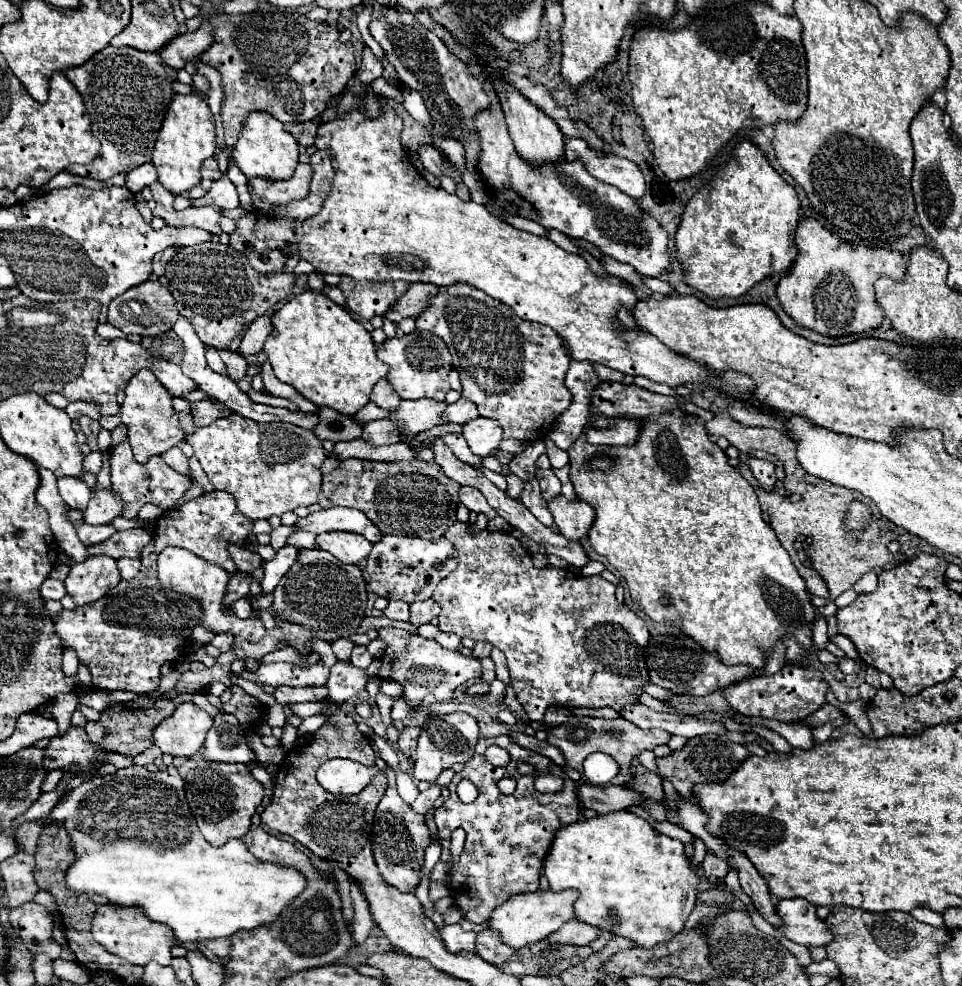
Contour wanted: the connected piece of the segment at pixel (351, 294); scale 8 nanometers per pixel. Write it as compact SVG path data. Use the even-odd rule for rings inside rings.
M342 275L340 285L342 293L346 295L348 307L364 317L372 319L376 315L384 317L386 311L408 291L408 281L356 281L348 275Z

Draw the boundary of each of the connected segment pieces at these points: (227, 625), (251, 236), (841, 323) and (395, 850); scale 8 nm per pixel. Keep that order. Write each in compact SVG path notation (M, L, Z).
M168 547L160 553L158 557L158 579L164 587L180 593L180 595L188 595L192 597L200 607L202 607L202 617L200 617L200 625L206 627L208 631L220 635L220 633L230 633L234 637L242 637L250 643L258 643L266 629L262 625L260 619L240 619L234 615L232 607L224 607L222 601L224 601L224 587L228 587L232 575L222 569L220 565L216 563L210 563L186 549L180 549L180 547Z
M316 151L312 157L310 157L310 167L312 167L312 179L310 179L310 193L304 197L304 199L298 199L298 201L290 201L286 205L276 205L272 209L266 211L248 211L244 217L240 217L236 223L236 231L230 235L230 247L234 247L236 251L240 253L256 253L260 259L258 263L262 267L256 267L256 269L262 269L260 273L266 275L266 273L292 273L294 267L298 265L298 241L302 237L302 221L310 215L316 215L320 211L320 205L324 203L324 197L328 197L328 189L332 187L332 177L334 177L334 169L330 165L330 157L332 153L330 151L324 151L324 157L320 151Z
M802 219L798 223L796 247L798 255L790 271L784 273L776 285L776 297L796 325L826 337L862 335L882 325L884 315L876 303L874 281L880 277L900 281L906 273L902 255L888 249L844 243L816 219Z
M388 767L386 771L388 777L388 789L378 803L376 815L374 815L374 827L372 827L372 851L376 865L380 869L380 875L384 877L386 883L394 885L398 891L414 891L418 881L420 881L420 869L424 863L424 849L430 843L430 833L426 827L424 815L412 813L410 805L402 801L402 797L396 791L394 785L394 771Z

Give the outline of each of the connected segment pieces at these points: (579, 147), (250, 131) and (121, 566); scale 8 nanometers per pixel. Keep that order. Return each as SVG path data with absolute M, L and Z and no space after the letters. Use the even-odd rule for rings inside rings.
M566 139L566 159L580 161L592 177L618 187L632 199L640 199L646 191L642 171L636 163L612 153L600 153L584 139Z
M254 111L248 115L232 151L232 159L246 177L264 177L274 181L282 181L294 175L294 169L298 165L298 155L300 149L294 137L284 129L284 125L276 117L264 111Z
M118 559L116 565L118 565L118 571L120 571L122 579L136 577L136 573L140 569L140 561L138 559Z

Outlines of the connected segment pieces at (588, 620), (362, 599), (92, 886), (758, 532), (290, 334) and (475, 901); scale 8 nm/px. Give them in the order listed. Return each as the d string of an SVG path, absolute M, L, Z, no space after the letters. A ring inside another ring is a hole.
M454 521L450 525L450 531L444 535L448 541L452 541L452 545L458 551L458 567L438 583L438 587L436 587L434 595L432 595L432 599L442 605L442 611L438 615L438 629L440 631L446 631L446 633L454 633L458 637L470 637L474 641L482 639L482 641L488 641L494 647L498 647L506 655L506 659L508 659L510 685L514 687L520 705L524 707L524 711L528 713L528 717L532 721L542 721L546 709L550 709L554 705L564 705L564 707L612 707L612 709L618 711L618 709L622 709L628 703L638 703L640 695L644 693L642 691L642 685L644 683L650 683L648 667L646 667L646 657L644 657L644 649L650 643L650 633L648 633L644 621L636 613L632 613L624 603L618 603L616 601L616 595L614 595L616 587L610 581L602 579L600 575L580 577L580 575L574 575L568 569L556 569L556 567L536 569L532 565L530 553L522 547L522 543L514 535L500 533L500 531L494 531L492 533L488 529L474 531L472 527L474 527L474 523L470 523L470 521L466 521L466 523Z
M300 549L296 563L280 579L274 591L274 605L278 619L300 623L310 629L330 629L330 631L354 631L366 611L366 583L358 565L342 563L332 553L322 549Z
M132 765L118 769L114 775L96 775L80 787L68 789L50 811L46 823L58 823L68 829L74 853L74 863L66 871L70 891L104 895L114 907L138 907L148 919L168 925L180 941L230 937L240 929L254 929L274 921L284 905L304 889L302 873L254 859L240 839L212 847L194 823L184 797L184 781L174 765L156 773Z
M664 415L664 417L644 419L644 433L640 435L640 443L636 443L636 449L604 449L604 447L592 449L592 445L582 443L582 441L584 439L580 439L580 441L576 439L576 443L568 449L568 455L570 455L570 467L572 467L570 481L574 485L574 491L582 501L592 505L596 511L596 519L594 519L594 525L588 533L588 539L590 539L594 551L600 555L606 555L610 565L626 579L634 605L656 623L664 623L664 625L672 623L686 637L692 637L694 641L698 641L706 651L710 649L710 651L718 653L718 657L726 665L750 665L754 669L764 669L764 665L766 665L768 657L774 653L774 647L778 641L784 643L786 663L802 663L804 655L812 649L812 627L818 617L816 607L810 601L806 581L800 577L800 573L792 565L790 555L776 539L772 527L762 519L760 503L758 503L758 497L756 497L752 485L728 463L726 453L716 443L710 441L706 427L700 425L700 421L696 421L694 417L688 417L688 421L684 421L682 417ZM596 453L606 453L606 455L614 457L614 467L606 469L606 471L598 471L598 469L588 471L584 467L584 463Z
M310 289L288 299L272 315L272 333L264 343L264 353L280 381L292 385L302 397L310 399L314 405L336 409L338 413L348 417L356 415L370 401L372 387L388 373L388 367L376 357L376 347L370 333L358 321L354 321L344 307L336 305L326 295Z
M506 735L492 737L492 739L478 739L472 759L456 775L470 779L478 789L478 797L474 803L468 803L468 805L462 803L456 795L458 779L454 779L448 785L450 797L444 801L440 809L436 809L434 821L438 825L442 841L450 841L452 831L458 827L466 831L464 851L458 863L452 865L448 871L450 893L464 919L472 923L484 923L490 917L492 909L502 905L512 895L538 891L544 853L548 851L548 845L556 829L562 825L562 821L576 821L580 817L580 801L578 801L574 781L556 763L552 763L550 759L538 753L522 749L518 743L514 743ZM492 743L502 745L510 753L510 763L506 767L494 767L492 763L486 761L484 751ZM518 759L532 763L538 769L538 773L556 775L564 779L564 789L556 793L538 793L534 789L536 775L520 775L516 769ZM506 775L518 781L516 791L512 795L502 795L496 787L498 779Z

